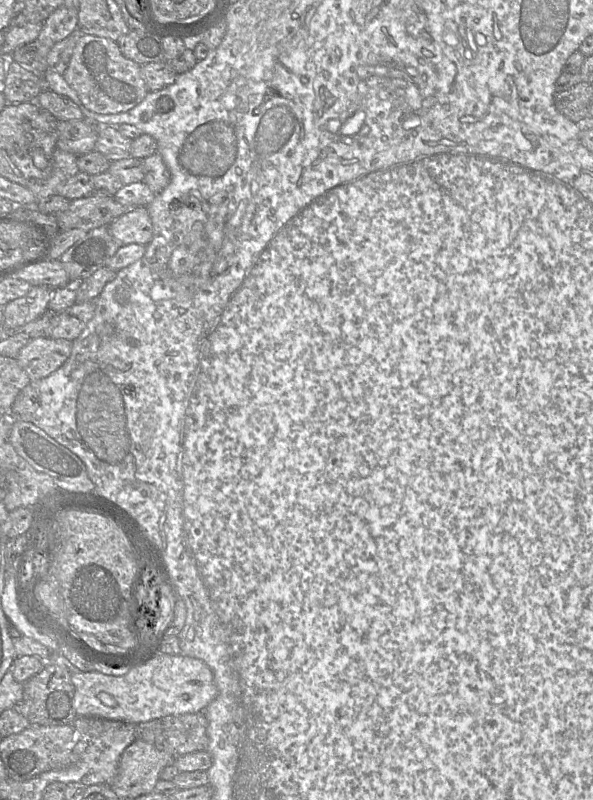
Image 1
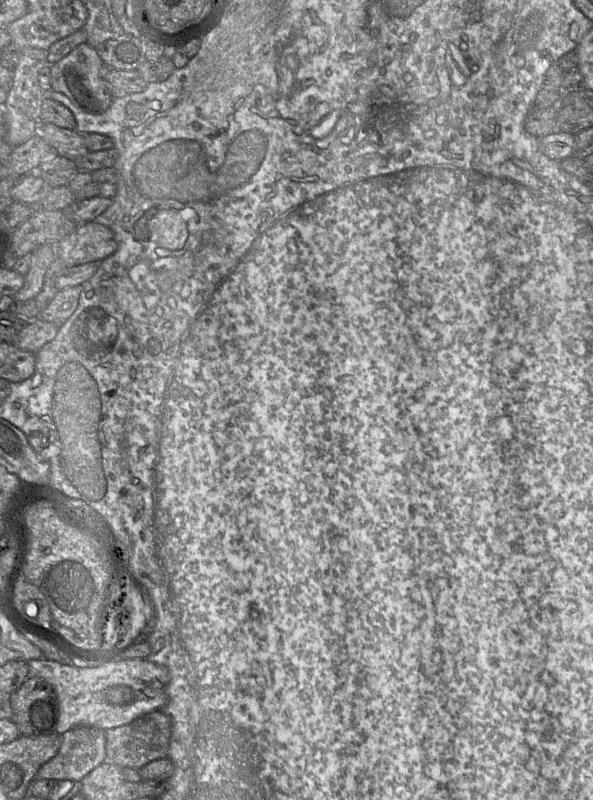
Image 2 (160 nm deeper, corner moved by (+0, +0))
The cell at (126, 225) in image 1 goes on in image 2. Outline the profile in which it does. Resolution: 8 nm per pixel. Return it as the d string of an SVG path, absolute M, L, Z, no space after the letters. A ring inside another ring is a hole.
M94 221L78 225L57 244L58 257L64 269L90 262L100 263L118 247L113 231Z

